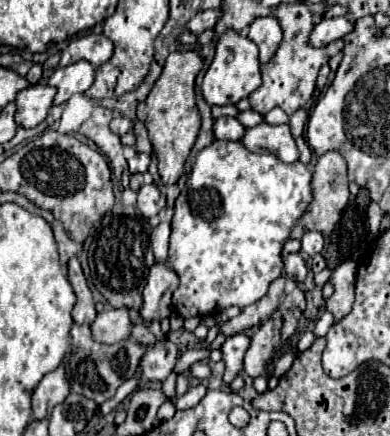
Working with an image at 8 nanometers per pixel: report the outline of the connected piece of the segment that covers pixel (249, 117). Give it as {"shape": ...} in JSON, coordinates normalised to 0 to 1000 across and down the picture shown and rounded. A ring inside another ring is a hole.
{"shape":[[[633,252],[633,257],[618,257],[613,266],[608,266],[608,275],[628,289],[628,294],[644,294],[644,289],[659,289],[659,284],[669,284],[679,271],[664,261],[664,257],[649,257],[649,252]]]}

